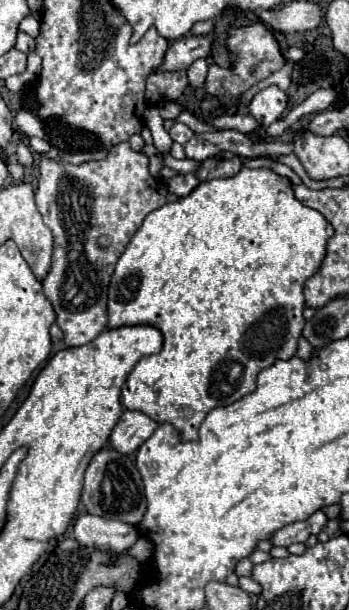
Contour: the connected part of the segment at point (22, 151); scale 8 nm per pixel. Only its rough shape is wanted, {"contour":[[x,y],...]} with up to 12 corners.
{"contour":[[24,142],[16,144],[16,154],[22,166],[32,166],[30,148]]}

